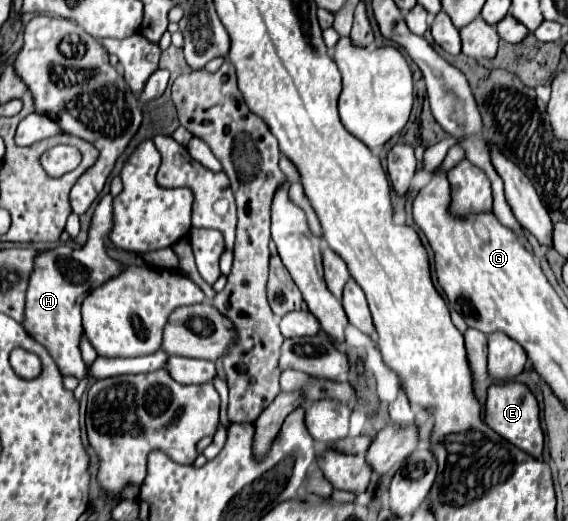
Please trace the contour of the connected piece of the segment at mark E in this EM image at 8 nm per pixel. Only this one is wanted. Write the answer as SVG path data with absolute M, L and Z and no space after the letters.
M516 380L504 382L504 384L492 384L488 388L488 396L486 396L484 420L494 432L498 432L502 438L506 438L520 450L532 454L534 458L538 458L542 454L544 432L540 428L540 408L538 408L536 396L530 392L530 388L526 384L520 384Z

